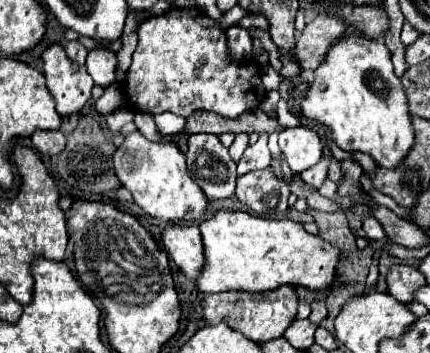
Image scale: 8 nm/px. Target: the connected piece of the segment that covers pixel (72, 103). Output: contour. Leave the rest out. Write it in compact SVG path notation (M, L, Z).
M58 41L46 47L42 63L48 91L56 101L56 111L62 117L78 113L90 99L90 91L94 87L86 67L74 63Z

